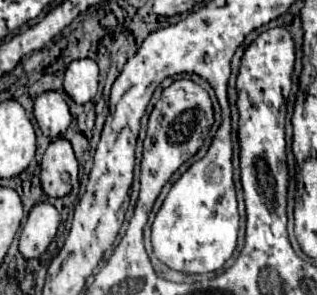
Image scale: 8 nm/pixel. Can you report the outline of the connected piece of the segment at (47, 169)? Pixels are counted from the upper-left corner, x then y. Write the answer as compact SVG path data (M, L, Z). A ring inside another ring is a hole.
M55 139L41 161L41 187L47 197L65 197L77 179L77 159L67 139Z

